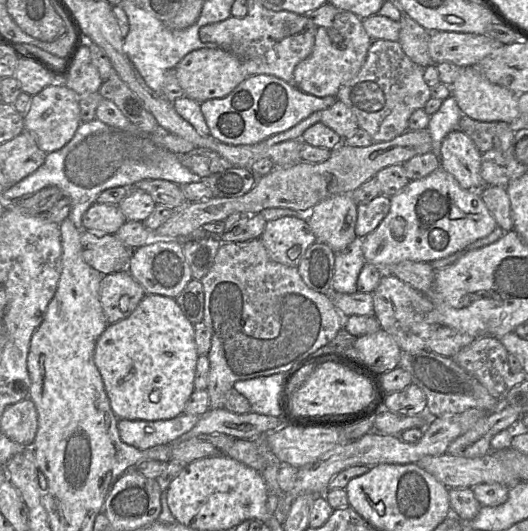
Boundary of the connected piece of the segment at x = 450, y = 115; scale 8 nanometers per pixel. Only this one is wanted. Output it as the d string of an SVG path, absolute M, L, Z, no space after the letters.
M454 96L443 100L439 110L430 116L427 127L432 139L432 153L440 160L441 144L451 131L459 129L459 120L463 115Z

